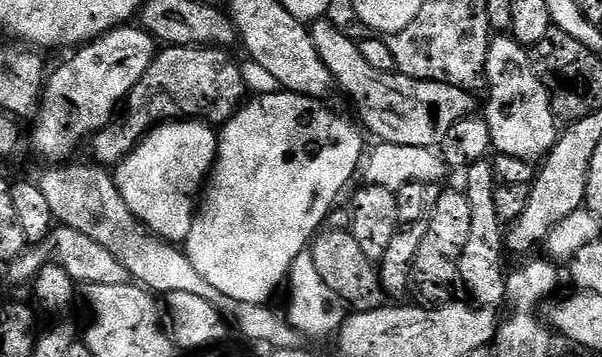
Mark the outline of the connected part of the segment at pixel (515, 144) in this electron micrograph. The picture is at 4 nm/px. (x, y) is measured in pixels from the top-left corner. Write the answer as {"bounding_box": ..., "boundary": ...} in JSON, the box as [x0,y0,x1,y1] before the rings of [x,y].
{"bounding_box":[485,36,561,164],"boundary":[[[510,36],[496,37],[487,53],[486,85],[489,90],[491,86],[485,117],[492,147],[500,154],[517,156],[532,164],[546,158],[561,130],[551,111],[551,95],[535,74],[535,64],[528,47]]]}

